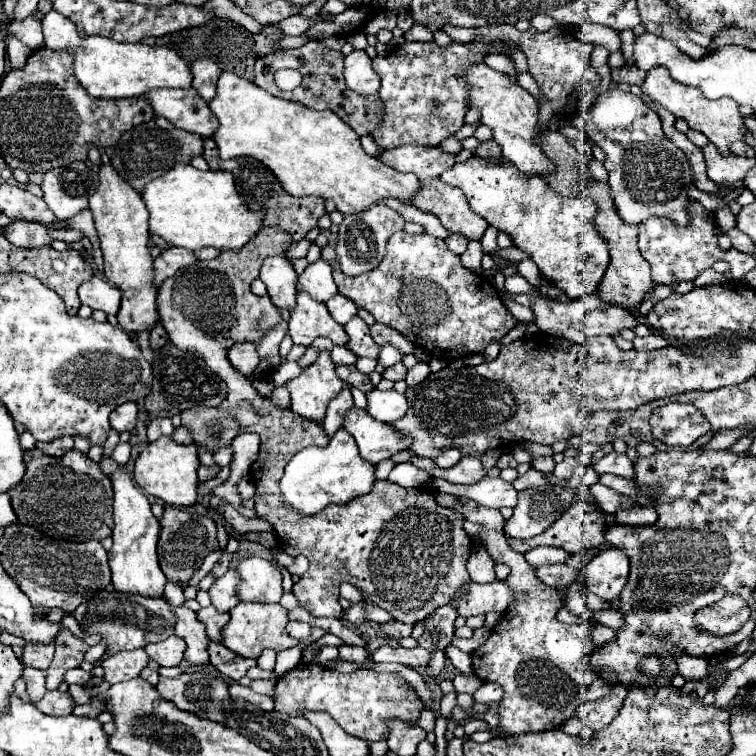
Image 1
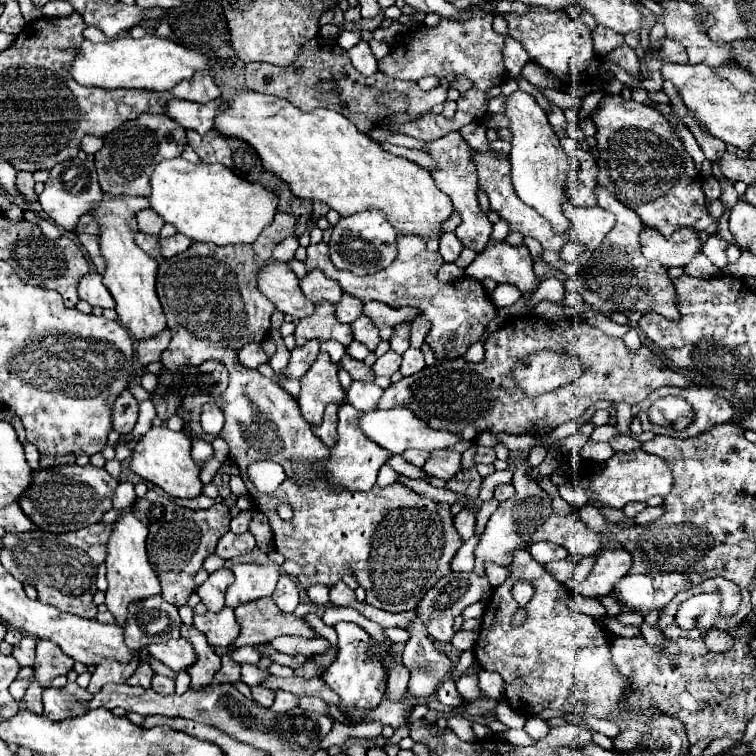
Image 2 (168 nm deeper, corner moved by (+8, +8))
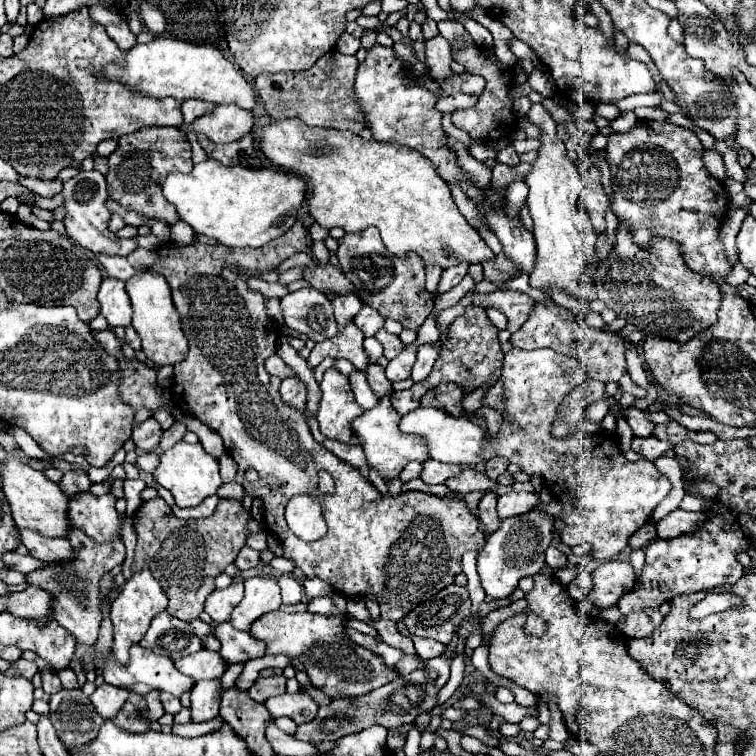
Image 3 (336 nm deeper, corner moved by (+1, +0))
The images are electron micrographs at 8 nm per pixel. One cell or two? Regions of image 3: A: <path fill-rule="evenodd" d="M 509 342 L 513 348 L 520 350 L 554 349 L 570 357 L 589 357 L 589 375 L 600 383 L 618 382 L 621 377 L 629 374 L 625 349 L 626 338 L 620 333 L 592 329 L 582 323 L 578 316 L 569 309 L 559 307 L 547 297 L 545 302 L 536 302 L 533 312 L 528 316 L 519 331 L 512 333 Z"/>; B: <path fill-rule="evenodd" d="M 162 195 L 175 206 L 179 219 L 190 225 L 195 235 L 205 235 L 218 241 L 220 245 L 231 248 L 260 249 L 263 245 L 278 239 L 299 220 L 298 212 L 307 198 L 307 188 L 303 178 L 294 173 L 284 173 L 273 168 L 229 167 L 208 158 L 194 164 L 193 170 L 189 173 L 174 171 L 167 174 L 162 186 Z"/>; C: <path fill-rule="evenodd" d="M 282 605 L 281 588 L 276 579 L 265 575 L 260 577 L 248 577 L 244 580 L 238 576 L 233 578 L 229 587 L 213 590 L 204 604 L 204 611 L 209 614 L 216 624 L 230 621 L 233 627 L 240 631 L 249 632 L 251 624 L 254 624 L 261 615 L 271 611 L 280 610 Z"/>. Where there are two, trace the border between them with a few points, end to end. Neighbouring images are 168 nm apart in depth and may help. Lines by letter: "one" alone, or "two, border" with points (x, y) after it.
A: one
B: one
C: two, border (244, 580), (243, 596), (232, 609), (229, 617), (230, 620)

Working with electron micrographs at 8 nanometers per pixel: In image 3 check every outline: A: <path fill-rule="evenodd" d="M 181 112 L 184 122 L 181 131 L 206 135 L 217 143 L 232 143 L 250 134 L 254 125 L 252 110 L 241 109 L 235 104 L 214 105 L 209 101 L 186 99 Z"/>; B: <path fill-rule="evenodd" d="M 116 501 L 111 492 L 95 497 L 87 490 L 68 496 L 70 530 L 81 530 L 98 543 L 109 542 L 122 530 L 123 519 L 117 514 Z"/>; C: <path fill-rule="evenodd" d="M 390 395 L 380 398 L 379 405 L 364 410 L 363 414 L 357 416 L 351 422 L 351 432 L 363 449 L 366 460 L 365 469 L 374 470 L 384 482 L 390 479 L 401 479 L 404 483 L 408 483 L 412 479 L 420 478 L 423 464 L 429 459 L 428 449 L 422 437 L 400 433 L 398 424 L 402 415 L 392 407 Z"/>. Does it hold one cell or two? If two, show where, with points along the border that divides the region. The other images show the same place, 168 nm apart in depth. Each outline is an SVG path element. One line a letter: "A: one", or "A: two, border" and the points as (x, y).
A: two, border (215, 106), (211, 112), (202, 114), (191, 122), (183, 122)
B: one
C: two, border (423, 463), (418, 460), (410, 461), (400, 471), (398, 478)

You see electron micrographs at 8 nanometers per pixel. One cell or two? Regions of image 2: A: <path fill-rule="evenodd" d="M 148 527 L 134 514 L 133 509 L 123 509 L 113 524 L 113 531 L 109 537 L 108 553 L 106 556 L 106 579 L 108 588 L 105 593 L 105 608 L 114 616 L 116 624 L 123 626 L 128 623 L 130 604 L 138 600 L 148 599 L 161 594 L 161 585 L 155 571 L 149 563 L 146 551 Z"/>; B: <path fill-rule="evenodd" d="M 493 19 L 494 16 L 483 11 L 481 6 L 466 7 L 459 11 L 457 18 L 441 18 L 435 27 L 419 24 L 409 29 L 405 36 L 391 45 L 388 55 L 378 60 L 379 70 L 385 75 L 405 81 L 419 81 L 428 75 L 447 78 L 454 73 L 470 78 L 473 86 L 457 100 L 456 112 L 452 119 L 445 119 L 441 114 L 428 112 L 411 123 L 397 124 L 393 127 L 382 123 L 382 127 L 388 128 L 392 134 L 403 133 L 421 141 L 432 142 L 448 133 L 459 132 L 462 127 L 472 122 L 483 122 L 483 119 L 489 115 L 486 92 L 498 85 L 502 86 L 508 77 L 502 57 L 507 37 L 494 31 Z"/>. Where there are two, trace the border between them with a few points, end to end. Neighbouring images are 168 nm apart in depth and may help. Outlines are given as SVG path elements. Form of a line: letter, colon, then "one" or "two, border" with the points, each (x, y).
A: one
B: one

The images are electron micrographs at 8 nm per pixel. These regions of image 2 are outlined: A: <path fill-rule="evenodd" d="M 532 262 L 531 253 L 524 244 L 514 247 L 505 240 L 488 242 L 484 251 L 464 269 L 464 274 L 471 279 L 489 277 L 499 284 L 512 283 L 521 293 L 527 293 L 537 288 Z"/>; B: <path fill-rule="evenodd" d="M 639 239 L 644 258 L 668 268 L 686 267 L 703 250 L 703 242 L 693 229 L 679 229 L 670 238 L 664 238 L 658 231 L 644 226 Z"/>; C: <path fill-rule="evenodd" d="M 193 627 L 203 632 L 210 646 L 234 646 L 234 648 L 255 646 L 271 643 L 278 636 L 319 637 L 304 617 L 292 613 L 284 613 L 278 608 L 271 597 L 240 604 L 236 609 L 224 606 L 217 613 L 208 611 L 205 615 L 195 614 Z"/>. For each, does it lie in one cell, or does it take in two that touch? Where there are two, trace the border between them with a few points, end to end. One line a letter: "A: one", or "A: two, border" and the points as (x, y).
A: one
B: one
C: two, border (234, 609), (234, 618), (240, 629), (233, 645)

